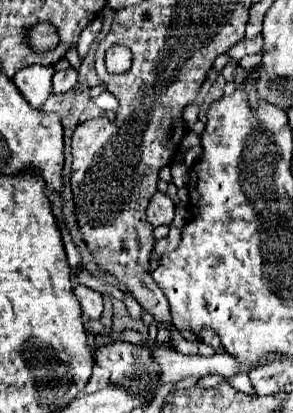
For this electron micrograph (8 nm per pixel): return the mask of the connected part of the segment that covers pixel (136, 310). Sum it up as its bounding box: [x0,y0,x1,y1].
[124,293,143,320]

